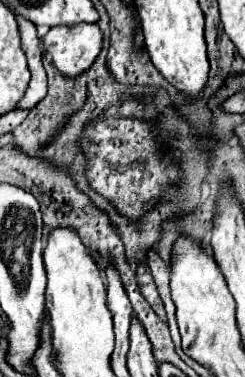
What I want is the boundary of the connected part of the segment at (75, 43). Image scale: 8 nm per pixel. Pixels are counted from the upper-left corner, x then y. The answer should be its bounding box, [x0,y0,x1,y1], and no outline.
[42,24,102,80]

